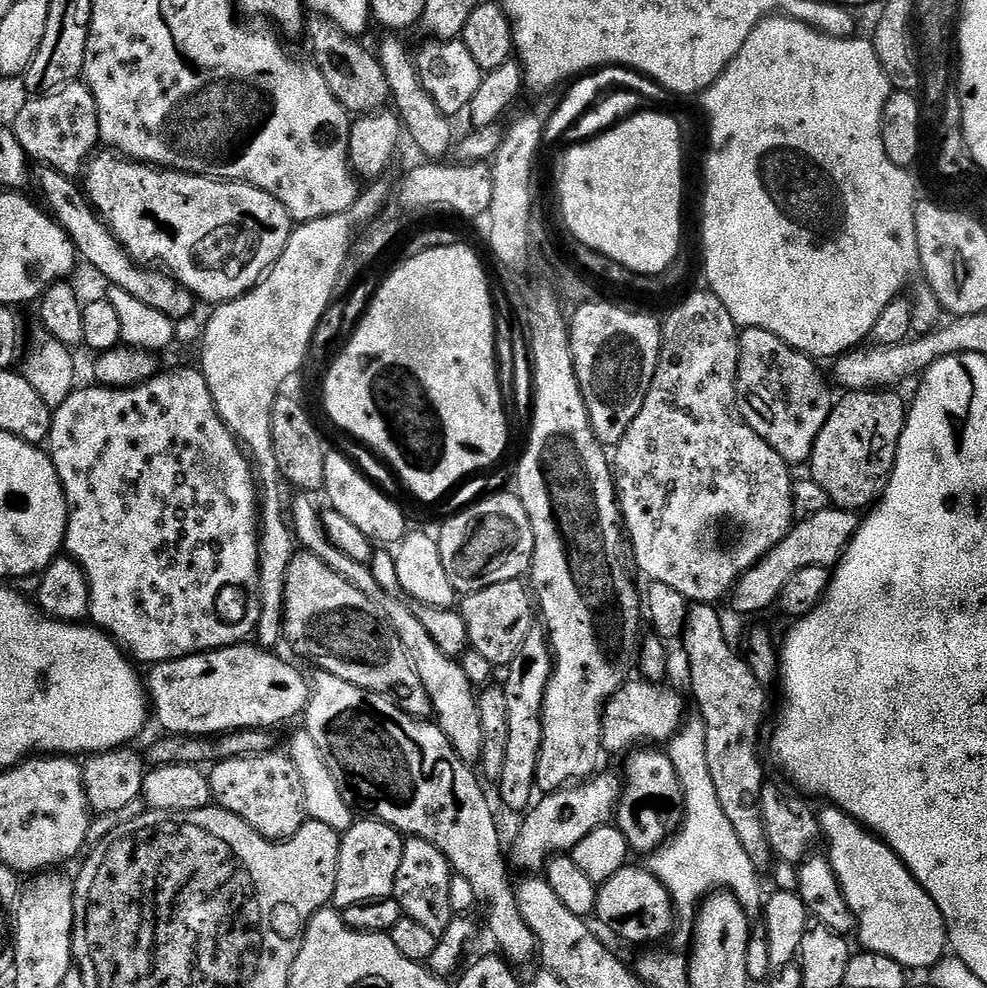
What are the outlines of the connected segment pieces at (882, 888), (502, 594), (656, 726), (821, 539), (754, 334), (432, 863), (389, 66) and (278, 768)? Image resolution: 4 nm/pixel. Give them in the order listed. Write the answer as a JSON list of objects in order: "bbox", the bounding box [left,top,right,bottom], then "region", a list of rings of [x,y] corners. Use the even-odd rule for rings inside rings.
[{"bbox":[819,806,948,970],"region":[[[835,806],[819,809],[820,835],[823,843],[828,843],[826,859],[834,870],[838,882],[842,886],[842,894],[850,906],[856,919],[855,935],[860,935],[861,949],[878,954],[886,954],[886,958],[894,958],[905,970],[925,968],[931,970],[946,955],[948,928],[944,925],[938,906],[934,906],[934,898],[926,894],[926,890],[910,874],[910,870],[896,857],[896,851],[884,843],[879,836],[869,832],[860,821]]]},{"bbox":[458,579,534,666],"region":[[[523,579],[511,580],[510,582],[498,582],[498,586],[486,586],[477,592],[469,592],[463,597],[458,610],[464,615],[468,642],[471,651],[482,654],[486,662],[494,666],[506,666],[514,658],[514,654],[520,652],[522,642],[526,642],[528,636],[533,635],[532,612],[534,616],[534,596],[529,585]]]},{"bbox":[601,678,685,754],"region":[[[632,678],[606,702],[602,714],[601,749],[627,754],[641,746],[664,746],[685,723],[684,700],[675,687],[661,686],[643,678]]]},{"bbox":[730,506,857,616],"region":[[[835,506],[822,510],[822,514],[814,514],[814,518],[793,523],[792,529],[785,534],[782,542],[778,542],[778,546],[770,549],[756,565],[740,575],[730,593],[733,610],[740,616],[764,612],[772,603],[775,605],[779,601],[782,590],[794,574],[807,568],[831,569],[839,564],[857,527],[857,513]]]},{"bbox":[736,328,834,466],"region":[[[746,328],[740,334],[736,371],[736,407],[750,430],[758,434],[790,466],[807,465],[814,442],[830,418],[834,395],[813,357],[792,348],[766,330]]]},{"bbox":[394,836,454,937],"region":[[[413,836],[405,839],[402,850],[402,863],[398,865],[398,878],[394,882],[394,900],[400,903],[400,908],[407,919],[419,922],[430,934],[439,937],[448,929],[454,918],[450,906],[450,882],[453,878],[452,867],[448,860],[430,842]]]},{"bbox":[378,34,454,162],"region":[[[388,34],[378,47],[380,65],[386,74],[386,82],[390,86],[390,100],[398,113],[400,123],[403,124],[407,139],[412,139],[416,143],[416,148],[421,152],[421,157],[429,161],[436,162],[453,151],[454,136],[452,140],[453,121],[438,110],[434,98],[426,94],[422,86],[422,78],[416,69],[416,61],[413,53],[408,53],[408,48],[403,44],[401,37],[396,34]]]},{"bbox":[207,750,304,842],"region":[[[279,750],[263,752],[260,756],[236,756],[232,760],[222,760],[211,765],[207,773],[208,785],[212,791],[212,799],[230,814],[238,814],[258,834],[262,834],[273,842],[291,840],[294,834],[304,825],[304,787],[302,774],[298,774],[298,766],[294,766],[291,755],[284,756]]]}]

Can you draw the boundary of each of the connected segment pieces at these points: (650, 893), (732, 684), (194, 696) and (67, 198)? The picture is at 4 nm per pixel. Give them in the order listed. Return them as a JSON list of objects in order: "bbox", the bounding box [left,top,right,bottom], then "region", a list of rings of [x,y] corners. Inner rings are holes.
[{"bbox":[594,866,678,946],"region":[[[626,866],[622,870],[618,870],[618,874],[614,874],[614,878],[610,878],[604,884],[599,885],[596,893],[594,916],[595,919],[600,919],[618,939],[629,940],[632,944],[648,944],[644,946],[652,946],[655,945],[652,944],[655,940],[660,940],[663,936],[671,934],[672,927],[678,924],[678,915],[666,886],[662,886],[662,882],[649,872],[647,867],[632,867]]]},{"bbox":[680,604,774,875],"region":[[[692,604],[688,610],[687,622],[684,626],[684,632],[680,639],[680,645],[685,650],[688,660],[690,661],[690,681],[689,689],[692,690],[692,694],[698,704],[700,712],[698,712],[699,719],[702,720],[703,725],[706,726],[706,762],[709,763],[710,778],[713,779],[714,790],[717,791],[718,802],[721,803],[722,812],[729,819],[730,824],[734,829],[734,834],[738,836],[738,840],[742,843],[742,848],[746,851],[746,854],[750,855],[750,862],[754,864],[756,872],[760,875],[767,875],[774,863],[774,857],[772,854],[772,848],[769,846],[769,840],[765,837],[765,824],[761,822],[761,791],[764,789],[766,777],[764,777],[764,768],[760,762],[760,748],[757,745],[760,738],[760,730],[768,710],[768,696],[766,694],[767,689],[765,685],[758,682],[758,678],[755,677],[754,672],[750,670],[750,666],[745,662],[743,655],[740,655],[737,651],[733,652],[729,642],[725,639],[726,634],[722,626],[719,614],[716,612],[716,608],[710,604]]]},{"bbox":[146,642,310,738],"region":[[[252,642],[231,644],[213,652],[199,652],[186,658],[167,660],[153,664],[146,672],[146,691],[150,701],[150,712],[173,736],[202,736],[216,738],[221,734],[238,732],[249,728],[275,729],[275,724],[284,724],[303,713],[308,704],[310,684],[298,669],[287,664],[275,651],[261,648]]]},{"bbox":[34,166,194,322],"region":[[[47,166],[41,167],[39,171],[37,176],[35,173],[34,184],[40,187],[40,192],[44,195],[43,203],[52,219],[68,233],[83,263],[85,260],[109,285],[126,290],[139,301],[154,307],[155,310],[160,310],[175,322],[181,322],[191,314],[192,304],[194,305],[192,293],[186,291],[167,272],[137,264],[128,251],[120,245],[108,225],[100,219],[96,209],[92,207],[87,195],[82,191],[81,185],[73,177]]]}]

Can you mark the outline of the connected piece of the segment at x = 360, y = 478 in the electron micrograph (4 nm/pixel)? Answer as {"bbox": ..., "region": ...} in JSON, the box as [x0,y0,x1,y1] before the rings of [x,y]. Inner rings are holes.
{"bbox":[322,452,410,546],"region":[[[330,452],[326,458],[324,487],[322,490],[328,498],[329,507],[336,509],[338,514],[342,514],[344,518],[348,518],[373,543],[382,546],[394,546],[403,540],[410,531],[410,525],[408,525],[407,518],[404,517],[403,510],[386,495],[382,494],[360,471],[356,470],[355,466],[346,457],[336,454],[336,452]]]}

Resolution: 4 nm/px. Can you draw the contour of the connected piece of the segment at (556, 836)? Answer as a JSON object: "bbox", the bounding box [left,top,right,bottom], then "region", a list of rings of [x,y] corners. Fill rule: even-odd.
{"bbox":[510,772,622,874],"region":[[[603,772],[575,786],[565,786],[556,792],[541,795],[527,809],[512,848],[510,844],[510,860],[515,867],[517,864],[518,867],[525,868],[525,873],[528,874],[539,873],[551,857],[571,853],[572,848],[578,846],[582,838],[586,838],[586,834],[598,830],[615,817],[616,805],[620,802],[622,780],[617,773],[616,777],[612,772]]]}

